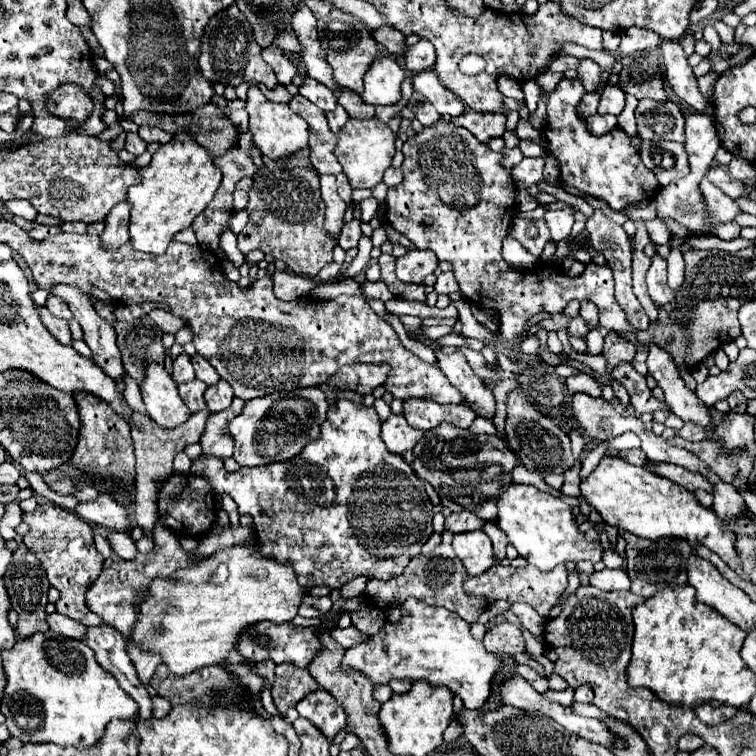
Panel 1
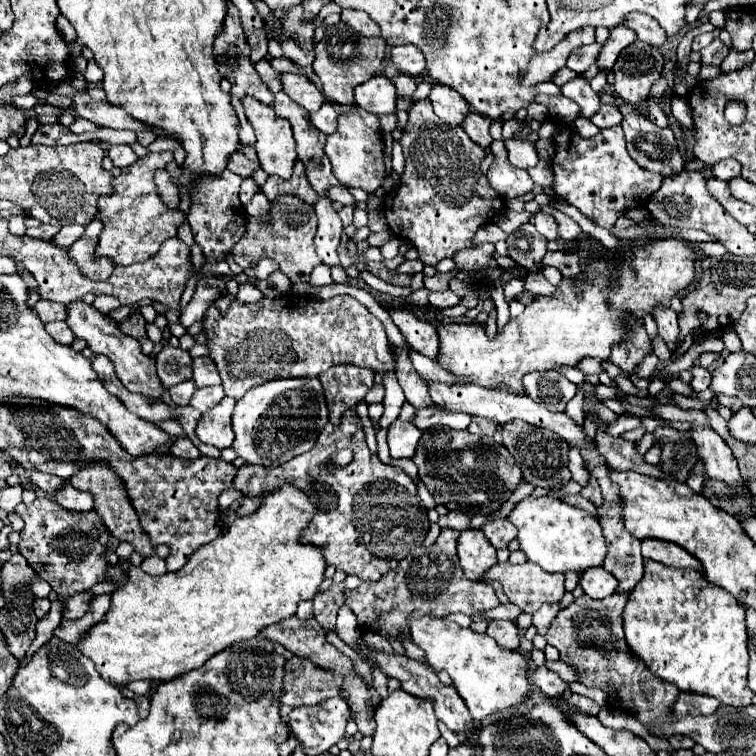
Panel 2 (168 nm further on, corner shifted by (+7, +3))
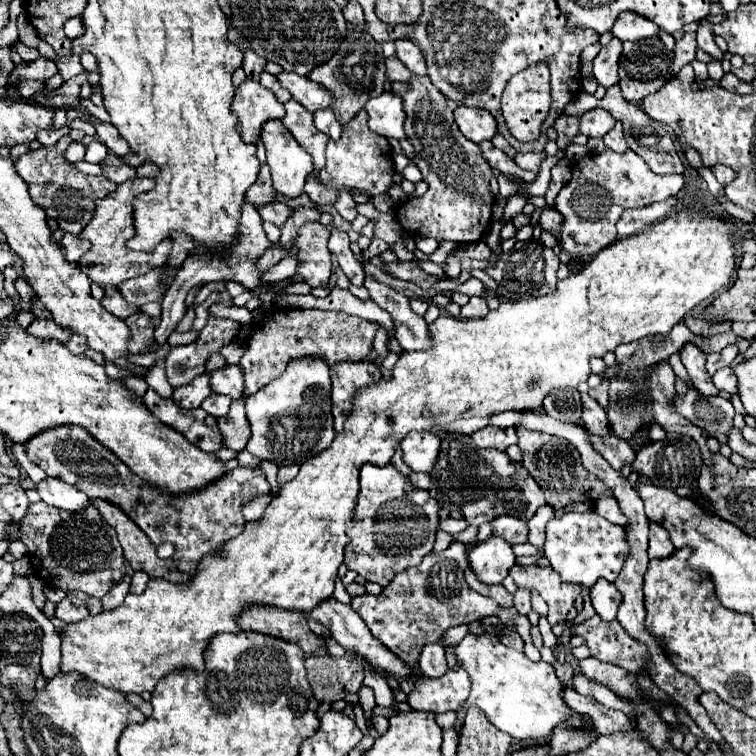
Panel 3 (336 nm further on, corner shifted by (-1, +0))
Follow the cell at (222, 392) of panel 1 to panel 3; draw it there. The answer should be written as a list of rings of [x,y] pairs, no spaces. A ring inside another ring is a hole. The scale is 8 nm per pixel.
[[[212,393],[208,399],[204,399],[202,409],[208,411],[210,415],[214,415],[214,417],[224,417],[224,415],[228,413],[230,403],[232,403],[232,399],[228,399],[226,395],[216,395],[216,393]]]

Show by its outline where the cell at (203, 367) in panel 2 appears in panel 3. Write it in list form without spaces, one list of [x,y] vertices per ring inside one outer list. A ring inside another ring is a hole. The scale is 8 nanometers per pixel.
[[[224,365],[224,367],[216,369],[216,371],[210,371],[208,377],[210,377],[214,393],[222,393],[222,395],[228,395],[232,399],[240,399],[242,397],[244,379],[242,379],[240,367]]]

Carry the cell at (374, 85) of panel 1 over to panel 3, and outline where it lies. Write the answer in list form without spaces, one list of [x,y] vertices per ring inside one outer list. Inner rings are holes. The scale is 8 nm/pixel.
[[[384,91],[376,99],[368,99],[366,111],[368,111],[368,127],[374,133],[380,133],[388,139],[404,137],[404,107],[402,99],[396,93]]]

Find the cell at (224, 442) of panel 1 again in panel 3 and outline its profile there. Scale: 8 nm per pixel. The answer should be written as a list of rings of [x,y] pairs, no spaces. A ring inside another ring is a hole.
[[[236,399],[230,405],[230,413],[218,419],[220,433],[224,435],[224,447],[232,451],[242,451],[250,439],[250,423],[244,411],[244,399]]]

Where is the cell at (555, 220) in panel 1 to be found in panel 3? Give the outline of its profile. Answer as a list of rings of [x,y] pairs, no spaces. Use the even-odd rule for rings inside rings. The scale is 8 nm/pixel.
[[[546,207],[542,211],[542,215],[540,215],[540,227],[544,231],[552,231],[552,233],[558,231],[558,227],[560,227],[562,221],[564,221],[564,217],[556,209],[552,209],[552,207]]]

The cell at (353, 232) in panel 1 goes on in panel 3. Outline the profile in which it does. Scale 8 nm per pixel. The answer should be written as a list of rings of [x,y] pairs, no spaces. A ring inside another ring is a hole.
[[[340,193],[338,195],[338,201],[334,203],[334,207],[336,207],[336,211],[346,219],[346,221],[352,221],[358,213],[356,213],[356,203],[354,203],[354,199],[348,195],[348,193]]]

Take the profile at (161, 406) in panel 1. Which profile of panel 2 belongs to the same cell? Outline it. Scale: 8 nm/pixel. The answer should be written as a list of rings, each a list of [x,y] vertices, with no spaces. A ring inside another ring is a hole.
[[[82,298],[66,304],[66,310],[68,310],[68,318],[66,318],[66,324],[70,326],[70,330],[74,332],[76,338],[84,338],[88,348],[94,352],[94,354],[102,354],[106,356],[112,364],[114,364],[114,372],[116,372],[116,378],[130,390],[130,392],[138,392],[138,394],[148,394],[152,398],[162,398],[162,392],[164,392],[164,386],[162,382],[158,380],[158,374],[156,374],[156,366],[154,366],[154,358],[150,356],[144,356],[142,350],[140,350],[140,342],[134,340],[132,336],[120,332],[118,328],[118,322],[114,318],[110,318],[108,314],[102,314],[98,312],[92,304],[86,304]]]

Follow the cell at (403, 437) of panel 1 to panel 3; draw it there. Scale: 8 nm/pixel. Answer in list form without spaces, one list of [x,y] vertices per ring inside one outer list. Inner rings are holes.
[[[412,431],[402,439],[402,461],[412,471],[424,471],[430,473],[430,469],[436,463],[438,449],[440,449],[440,437],[436,433],[428,431]]]

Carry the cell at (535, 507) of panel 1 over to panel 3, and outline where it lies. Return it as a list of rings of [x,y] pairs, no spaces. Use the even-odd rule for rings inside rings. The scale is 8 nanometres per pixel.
[[[564,513],[556,515],[546,525],[544,557],[550,567],[560,573],[566,583],[580,583],[592,587],[600,577],[614,581],[628,555],[628,543],[624,539],[624,527],[610,523],[598,513]]]

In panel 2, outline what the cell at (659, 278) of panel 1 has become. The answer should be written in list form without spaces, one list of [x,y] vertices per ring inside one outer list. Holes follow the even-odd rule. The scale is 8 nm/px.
[[[658,308],[656,310],[656,322],[660,330],[660,338],[668,344],[672,354],[676,352],[676,344],[680,340],[680,328],[678,328],[678,316],[672,308]]]

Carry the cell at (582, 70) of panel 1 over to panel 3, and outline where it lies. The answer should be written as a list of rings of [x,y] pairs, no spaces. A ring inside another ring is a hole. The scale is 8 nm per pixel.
[[[596,107],[580,117],[580,133],[584,133],[586,137],[604,137],[614,127],[614,123],[616,119],[612,119],[606,109]]]

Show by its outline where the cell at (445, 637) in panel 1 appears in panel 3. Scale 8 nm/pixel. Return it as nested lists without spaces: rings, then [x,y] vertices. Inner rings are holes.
[[[468,633],[460,643],[450,645],[450,649],[454,649],[458,665],[466,669],[472,681],[470,697],[457,711],[453,728],[458,734],[470,707],[478,707],[480,711],[484,711],[484,715],[494,727],[512,735],[518,741],[546,743],[550,741],[552,729],[558,723],[566,723],[572,727],[582,725],[580,715],[564,705],[560,695],[564,683],[556,677],[554,667],[550,663],[544,661],[532,663],[522,651],[502,645],[496,639],[496,635],[490,633],[482,633],[482,635]]]

